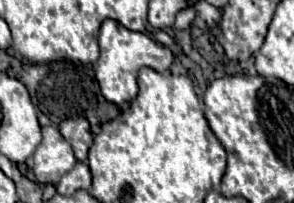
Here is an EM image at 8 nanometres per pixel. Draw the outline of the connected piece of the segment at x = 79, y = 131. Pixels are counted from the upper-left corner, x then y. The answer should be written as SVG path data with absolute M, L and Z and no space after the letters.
M70 118L60 124L60 134L72 144L74 156L80 162L86 162L88 148L92 146L92 132L86 118Z

